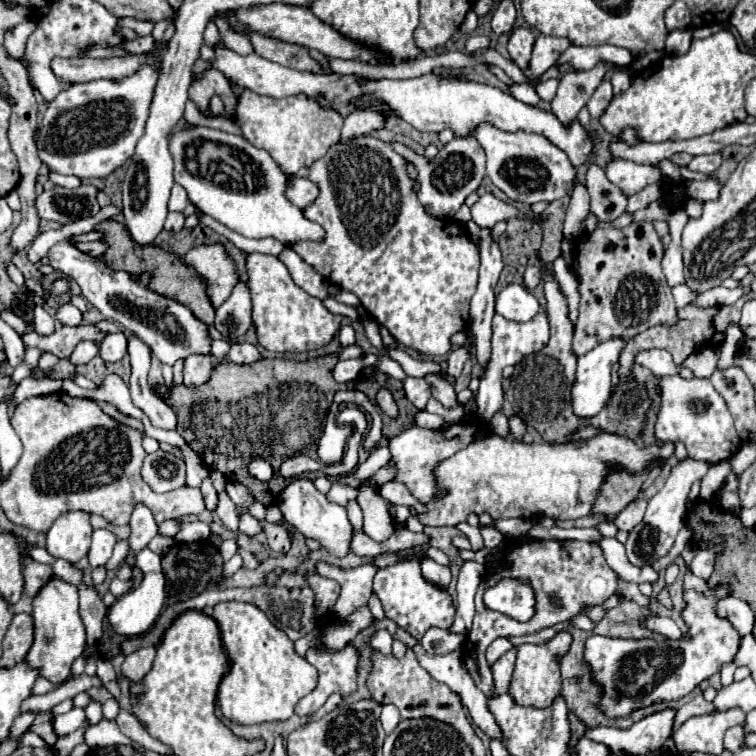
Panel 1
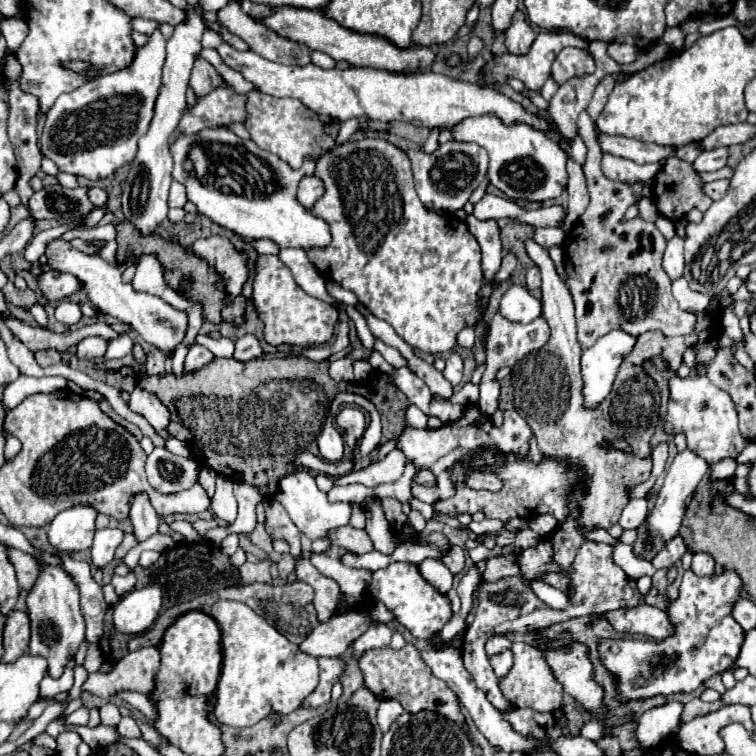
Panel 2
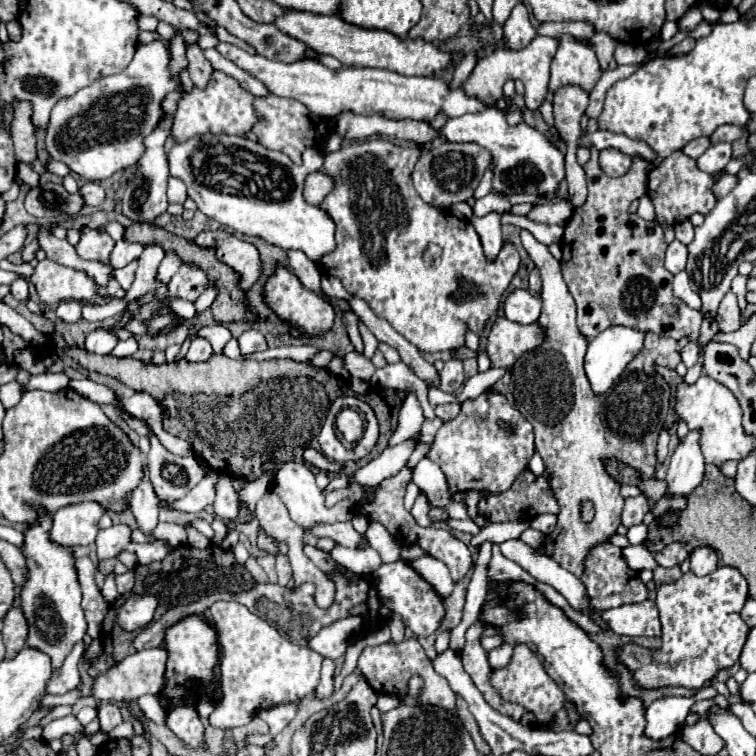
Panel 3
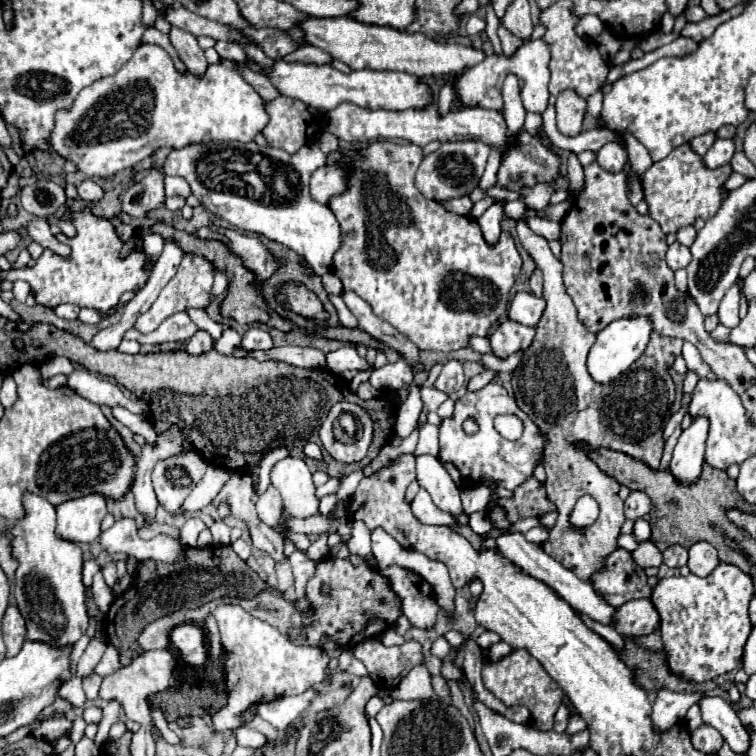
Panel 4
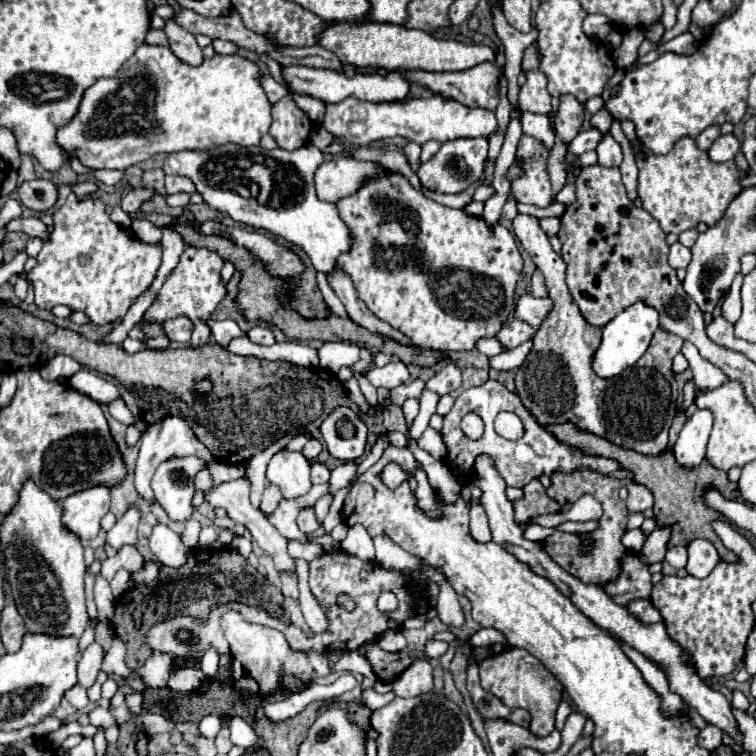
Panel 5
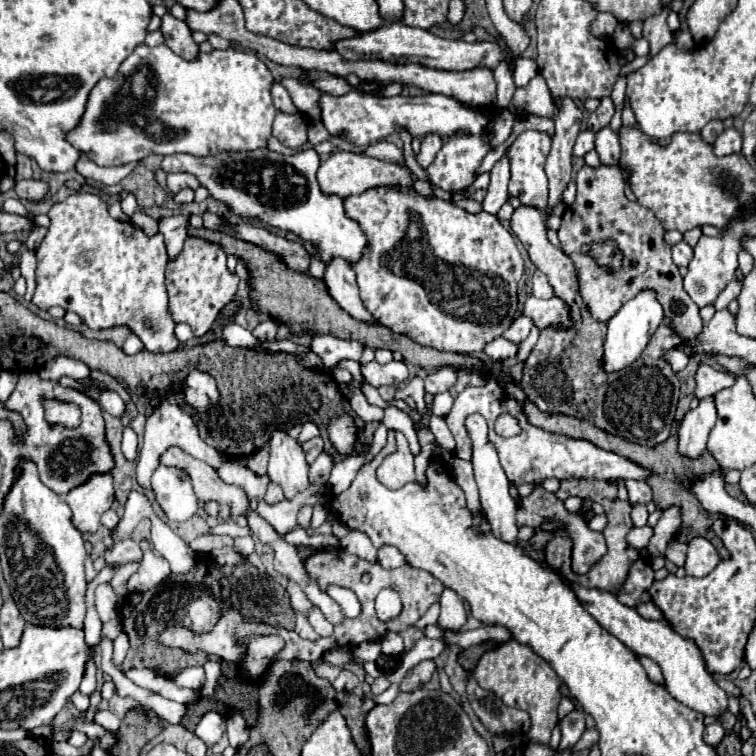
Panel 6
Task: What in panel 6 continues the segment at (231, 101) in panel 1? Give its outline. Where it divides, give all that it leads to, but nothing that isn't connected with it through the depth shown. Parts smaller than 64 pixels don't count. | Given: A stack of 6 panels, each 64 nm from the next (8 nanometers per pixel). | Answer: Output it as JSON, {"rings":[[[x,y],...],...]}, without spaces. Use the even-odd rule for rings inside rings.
{"rings":[[[166,14],[162,18],[162,34],[166,38],[166,46],[178,54],[184,60],[196,60],[198,58],[198,44],[192,40],[192,32],[186,26],[184,20],[176,20],[172,14]]]}

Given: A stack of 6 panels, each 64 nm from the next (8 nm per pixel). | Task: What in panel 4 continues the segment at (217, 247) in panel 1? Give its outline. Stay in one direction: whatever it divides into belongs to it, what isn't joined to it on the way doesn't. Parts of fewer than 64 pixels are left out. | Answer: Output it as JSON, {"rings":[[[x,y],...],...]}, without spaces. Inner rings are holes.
{"rings":[[[208,226],[208,228],[200,228],[196,232],[198,238],[202,240],[220,240],[226,244],[226,248],[238,256],[242,260],[242,264],[254,272],[254,282],[264,282],[266,278],[270,278],[276,270],[276,262],[272,258],[272,254],[262,246],[262,242],[254,236],[246,236],[240,234],[236,230],[230,228],[220,228],[220,226]]]}

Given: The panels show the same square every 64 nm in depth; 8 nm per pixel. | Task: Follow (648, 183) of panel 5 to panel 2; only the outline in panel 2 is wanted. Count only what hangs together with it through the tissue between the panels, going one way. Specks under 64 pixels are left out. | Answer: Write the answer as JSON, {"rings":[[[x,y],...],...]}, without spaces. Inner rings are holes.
{"rings":[[[670,156],[654,180],[654,200],[660,214],[678,220],[692,208],[706,212],[712,200],[700,188],[702,180],[694,172],[692,164]]]}

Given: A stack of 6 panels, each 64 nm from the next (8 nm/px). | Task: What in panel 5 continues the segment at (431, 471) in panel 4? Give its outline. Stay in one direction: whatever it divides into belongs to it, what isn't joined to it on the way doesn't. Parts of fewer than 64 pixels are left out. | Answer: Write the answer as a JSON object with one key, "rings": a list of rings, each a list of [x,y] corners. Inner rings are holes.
{"rings":[[[410,440],[410,450],[412,450],[416,462],[420,462],[420,468],[426,472],[428,482],[430,482],[432,490],[440,496],[442,504],[454,504],[458,500],[458,494],[462,488],[460,488],[458,480],[454,478],[454,474],[450,472],[450,468],[444,462],[434,460],[428,452],[420,450],[414,440]]]}

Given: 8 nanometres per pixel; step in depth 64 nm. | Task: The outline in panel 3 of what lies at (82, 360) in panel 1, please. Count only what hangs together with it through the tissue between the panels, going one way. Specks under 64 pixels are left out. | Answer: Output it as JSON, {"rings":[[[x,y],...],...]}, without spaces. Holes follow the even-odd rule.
{"rings":[[[94,330],[86,336],[84,342],[84,350],[92,352],[92,354],[110,354],[112,348],[116,346],[118,338],[112,332],[104,332],[104,330]]]}

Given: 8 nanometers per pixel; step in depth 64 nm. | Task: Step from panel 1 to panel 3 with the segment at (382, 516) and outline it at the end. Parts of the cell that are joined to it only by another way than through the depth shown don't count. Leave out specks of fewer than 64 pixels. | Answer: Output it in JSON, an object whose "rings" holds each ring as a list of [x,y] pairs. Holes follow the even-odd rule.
{"rings":[[[370,522],[366,530],[366,538],[368,538],[368,544],[382,556],[384,562],[400,560],[400,544],[380,522]]]}

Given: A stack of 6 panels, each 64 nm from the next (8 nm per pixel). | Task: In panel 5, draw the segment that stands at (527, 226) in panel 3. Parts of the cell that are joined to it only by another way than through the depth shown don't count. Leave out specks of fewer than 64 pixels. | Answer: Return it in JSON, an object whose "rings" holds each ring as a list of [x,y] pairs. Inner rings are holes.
{"rings":[[[556,217],[542,218],[542,220],[538,220],[538,224],[540,224],[540,228],[546,232],[546,236],[548,236],[548,238],[552,238],[552,236],[556,236],[556,234],[558,234],[560,220]]]}

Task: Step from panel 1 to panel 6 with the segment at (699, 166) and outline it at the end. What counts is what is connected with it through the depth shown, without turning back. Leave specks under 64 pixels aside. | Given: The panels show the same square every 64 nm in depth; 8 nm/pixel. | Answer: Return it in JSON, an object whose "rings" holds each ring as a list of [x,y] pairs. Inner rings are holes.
{"rings":[[[736,128],[724,130],[716,142],[714,142],[714,154],[716,156],[728,156],[728,154],[736,154],[742,148],[742,136]]]}

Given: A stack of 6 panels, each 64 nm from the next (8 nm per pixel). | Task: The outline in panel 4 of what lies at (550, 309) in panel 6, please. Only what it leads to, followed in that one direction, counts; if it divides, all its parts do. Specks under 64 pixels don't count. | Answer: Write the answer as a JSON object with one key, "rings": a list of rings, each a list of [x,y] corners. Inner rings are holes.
{"rings":[[[518,292],[508,306],[508,318],[524,326],[536,326],[542,312],[544,312],[544,298],[538,298],[530,292]]]}

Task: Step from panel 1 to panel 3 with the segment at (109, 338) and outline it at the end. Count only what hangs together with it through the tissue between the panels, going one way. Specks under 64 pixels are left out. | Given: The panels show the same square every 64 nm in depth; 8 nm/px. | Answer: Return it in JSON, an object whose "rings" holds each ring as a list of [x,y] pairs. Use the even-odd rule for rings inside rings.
{"rings":[[[128,338],[128,340],[120,340],[110,354],[116,356],[116,358],[128,358],[128,356],[132,356],[136,350],[138,350],[136,340],[134,340],[134,338]]]}

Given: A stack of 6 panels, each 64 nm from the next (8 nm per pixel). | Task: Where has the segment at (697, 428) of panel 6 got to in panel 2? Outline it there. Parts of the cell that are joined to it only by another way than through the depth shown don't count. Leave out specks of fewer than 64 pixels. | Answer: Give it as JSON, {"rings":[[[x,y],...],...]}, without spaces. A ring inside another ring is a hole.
{"rings":[[[684,450],[684,452],[680,452],[680,454],[674,458],[672,466],[670,466],[668,472],[666,472],[664,486],[662,486],[662,490],[660,490],[660,492],[656,494],[656,498],[654,498],[654,506],[652,506],[646,522],[636,528],[638,538],[634,540],[632,550],[634,550],[634,554],[636,554],[638,558],[642,558],[642,560],[652,560],[652,558],[678,534],[678,528],[680,528],[680,524],[682,524],[682,516],[684,516],[684,512],[686,512],[686,498],[696,490],[698,482],[706,476],[708,468],[710,468],[710,466],[706,464],[706,460],[700,460],[700,456],[696,456],[696,454],[690,452],[690,450]]]}

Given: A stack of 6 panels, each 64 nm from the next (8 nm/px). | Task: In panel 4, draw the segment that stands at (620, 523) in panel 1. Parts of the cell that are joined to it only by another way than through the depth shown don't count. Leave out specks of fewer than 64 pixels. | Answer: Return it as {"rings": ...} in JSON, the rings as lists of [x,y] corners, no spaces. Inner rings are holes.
{"rings":[[[636,490],[624,502],[624,516],[626,516],[626,520],[638,520],[650,512],[650,506],[652,504],[650,504],[648,496],[644,492]]]}

